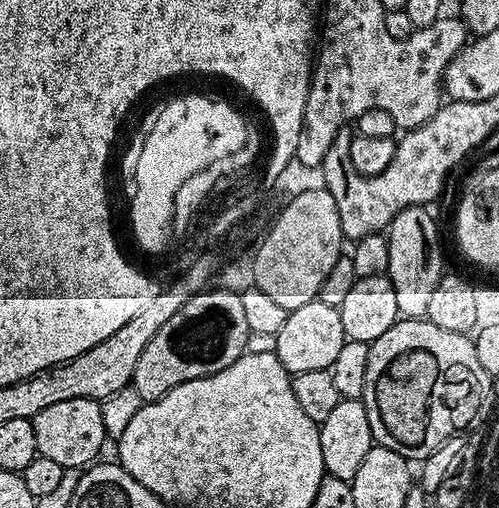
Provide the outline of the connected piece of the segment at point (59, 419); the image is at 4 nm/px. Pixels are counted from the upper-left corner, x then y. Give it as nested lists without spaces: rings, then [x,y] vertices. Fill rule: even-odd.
[[[65,399],[62,403],[53,403],[38,411],[31,423],[38,438],[39,456],[62,463],[66,471],[80,471],[91,466],[99,458],[96,456],[106,442],[103,407],[101,402],[94,399]]]

